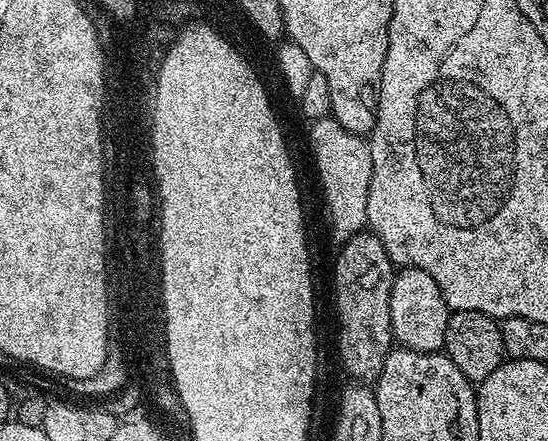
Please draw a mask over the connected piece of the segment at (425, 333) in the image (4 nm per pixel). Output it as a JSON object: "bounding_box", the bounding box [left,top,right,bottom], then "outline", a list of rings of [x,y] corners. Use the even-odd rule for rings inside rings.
{"bounding_box":[390,267,451,353],"outline":[[[402,267],[395,272],[390,296],[390,314],[394,341],[401,348],[421,353],[437,353],[445,346],[451,310],[446,308],[444,295],[436,279],[432,279],[428,271]]]}

